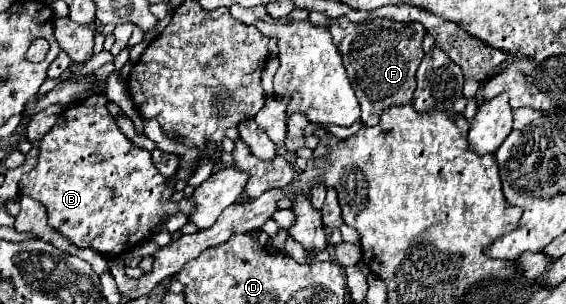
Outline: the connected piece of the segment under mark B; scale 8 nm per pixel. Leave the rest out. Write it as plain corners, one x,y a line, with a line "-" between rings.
100,96
96,106
72,106
58,116
52,130
40,140
40,158
36,166
22,176
20,192
42,202
48,212
48,224
68,236
70,242
94,248
104,256
116,256
126,246
152,236
160,218
176,212
188,217
194,211
194,200
170,202
174,188
170,188
166,178
156,170
150,152
136,146
120,132
116,120
106,110
106,102
108,98

